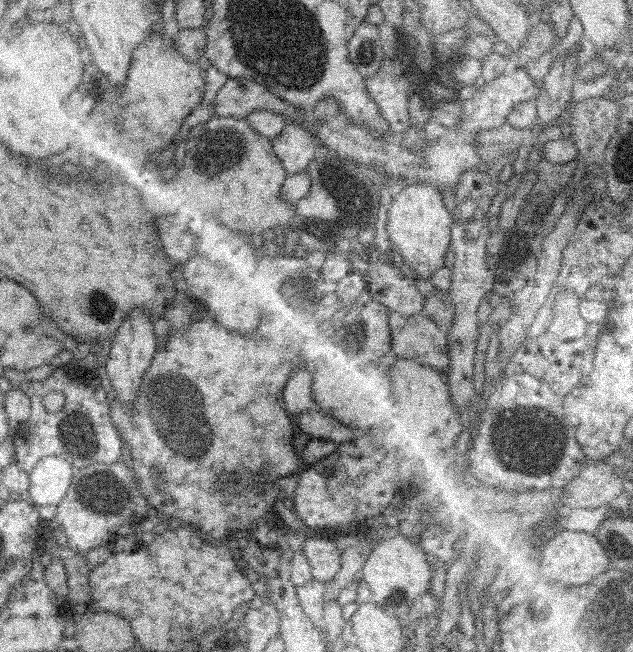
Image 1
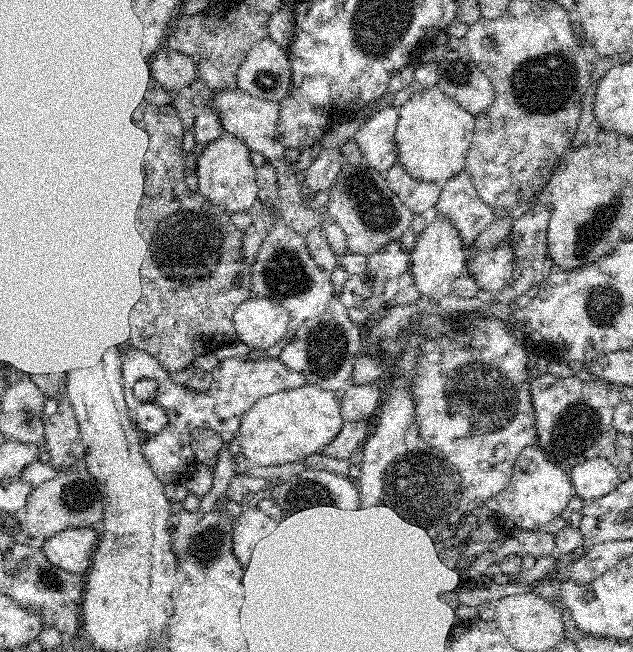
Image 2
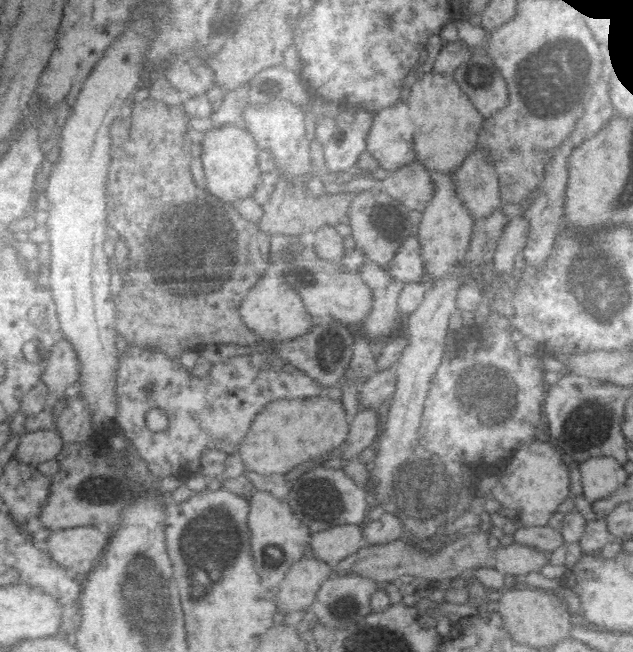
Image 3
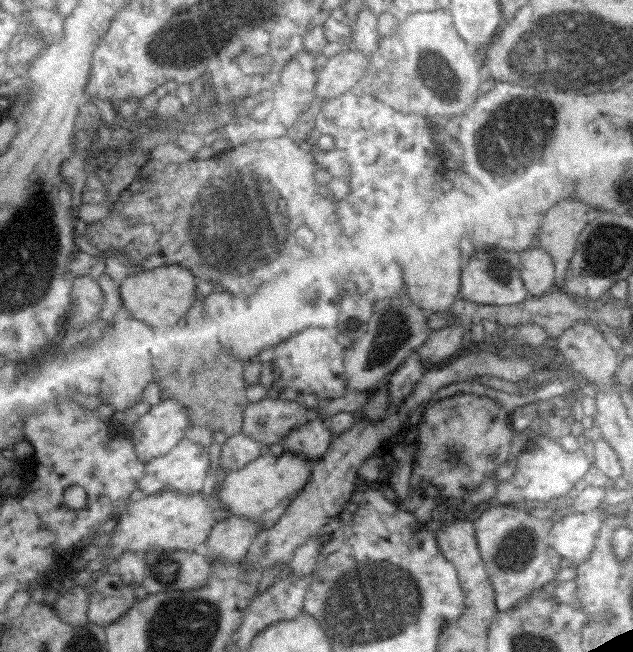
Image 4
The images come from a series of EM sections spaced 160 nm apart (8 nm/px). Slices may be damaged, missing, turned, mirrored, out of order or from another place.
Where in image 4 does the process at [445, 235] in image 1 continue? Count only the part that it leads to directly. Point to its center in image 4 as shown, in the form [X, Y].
[160, 297]

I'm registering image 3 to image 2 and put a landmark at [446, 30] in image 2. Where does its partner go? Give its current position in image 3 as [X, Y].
[446, 30]

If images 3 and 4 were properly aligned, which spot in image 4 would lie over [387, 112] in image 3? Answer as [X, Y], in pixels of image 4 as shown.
[155, 458]

